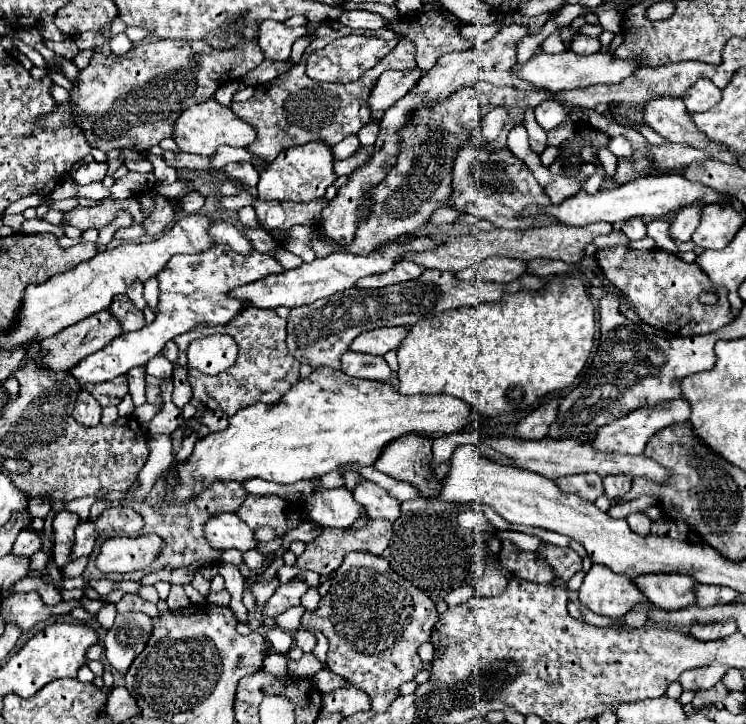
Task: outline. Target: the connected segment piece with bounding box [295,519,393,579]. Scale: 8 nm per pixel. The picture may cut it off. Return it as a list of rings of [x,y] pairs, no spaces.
[[[383,519],[369,521],[359,531],[341,531],[341,529],[329,529],[329,527],[325,527],[317,539],[313,539],[311,543],[307,543],[305,551],[297,557],[295,567],[299,567],[299,569],[311,569],[311,571],[319,573],[325,579],[333,571],[339,569],[339,565],[343,563],[343,557],[347,553],[351,553],[351,551],[365,551],[365,553],[371,553],[371,555],[381,555],[387,549],[389,541],[391,541],[391,533],[393,533],[393,525],[389,521],[383,521]]]

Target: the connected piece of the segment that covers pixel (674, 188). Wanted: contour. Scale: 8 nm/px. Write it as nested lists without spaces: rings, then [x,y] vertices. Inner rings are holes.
[[[665,173],[665,175],[645,175],[635,181],[629,181],[627,185],[619,185],[613,189],[603,189],[597,193],[585,193],[583,189],[577,191],[573,197],[565,199],[559,205],[551,205],[547,209],[547,217],[555,219],[557,223],[565,223],[571,227],[583,227],[589,223],[605,221],[605,223],[623,223],[631,217],[661,217],[673,211],[679,211],[691,203],[717,203],[727,201],[729,197],[723,193],[713,191],[707,185],[701,185],[697,181],[689,181],[683,175]]]

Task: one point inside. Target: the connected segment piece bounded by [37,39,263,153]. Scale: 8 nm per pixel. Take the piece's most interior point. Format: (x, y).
(117, 105)

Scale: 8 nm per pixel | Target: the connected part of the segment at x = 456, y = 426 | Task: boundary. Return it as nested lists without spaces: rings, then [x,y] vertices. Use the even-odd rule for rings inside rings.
[[[319,367],[299,383],[295,383],[287,395],[273,405],[255,403],[247,409],[239,409],[233,417],[229,417],[229,425],[225,431],[211,433],[201,437],[195,443],[193,455],[187,463],[177,463],[179,479],[169,479],[169,495],[167,501],[187,501],[197,493],[205,491],[213,481],[245,481],[245,479],[265,479],[275,483],[295,483],[301,479],[313,479],[337,469],[343,463],[357,463],[357,465],[373,465],[391,441],[417,433],[423,437],[435,435],[449,435],[457,433],[463,427],[471,425],[471,409],[449,395],[401,395],[397,389],[391,387],[389,381],[361,381],[347,377],[339,369]]]

